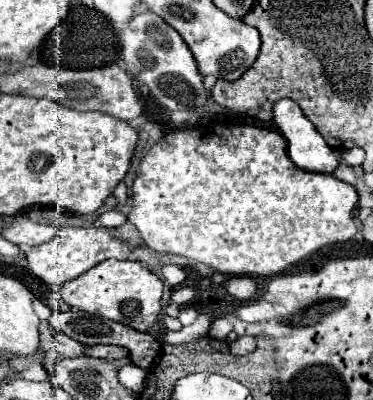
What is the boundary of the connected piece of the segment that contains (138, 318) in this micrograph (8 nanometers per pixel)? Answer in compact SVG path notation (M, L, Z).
M104 260L82 276L66 282L62 288L62 298L82 312L98 312L102 318L120 322L140 332L148 332L158 322L162 312L162 280L140 262Z

